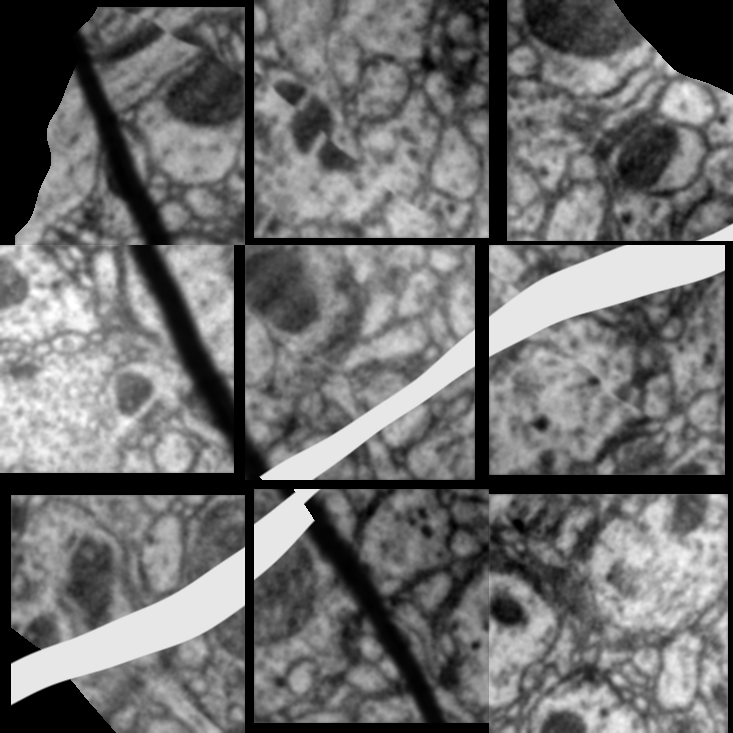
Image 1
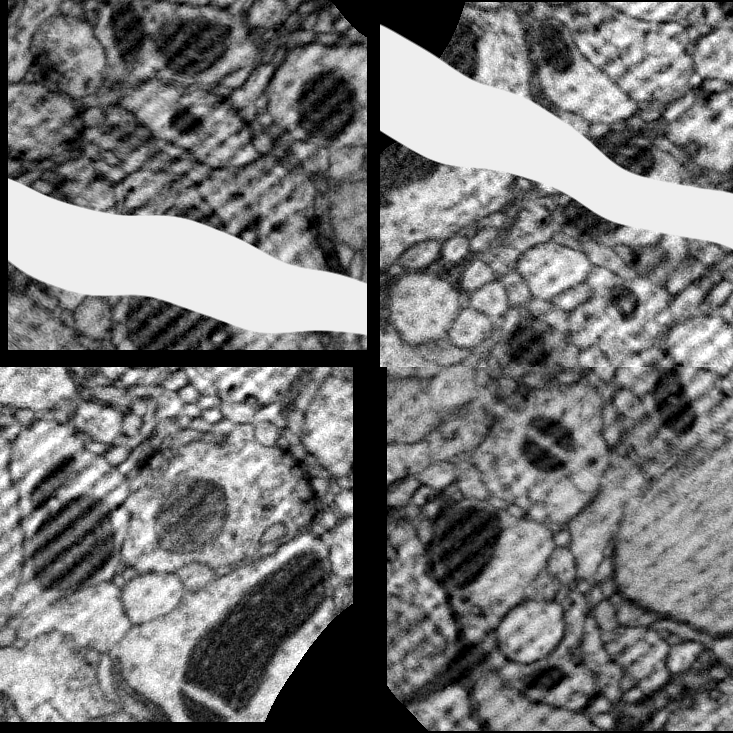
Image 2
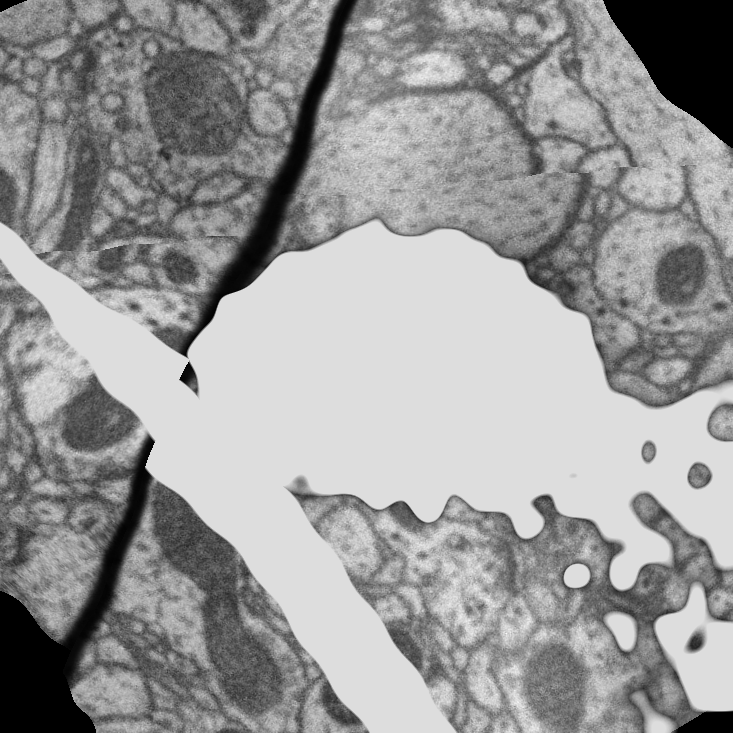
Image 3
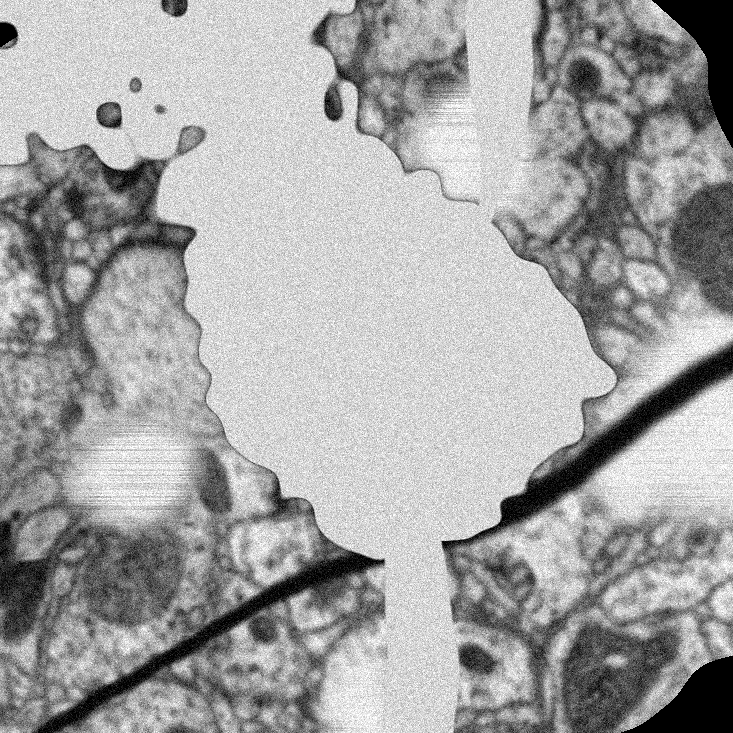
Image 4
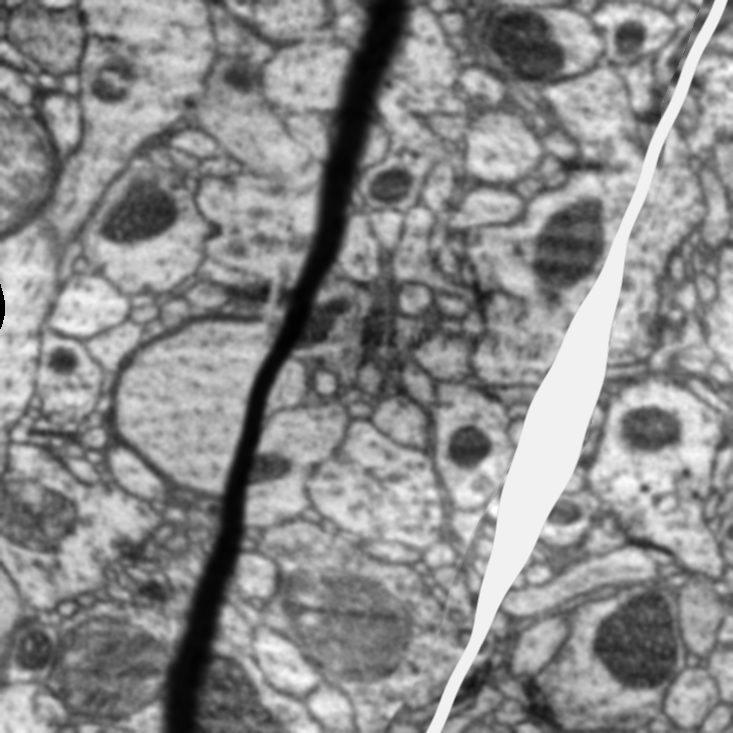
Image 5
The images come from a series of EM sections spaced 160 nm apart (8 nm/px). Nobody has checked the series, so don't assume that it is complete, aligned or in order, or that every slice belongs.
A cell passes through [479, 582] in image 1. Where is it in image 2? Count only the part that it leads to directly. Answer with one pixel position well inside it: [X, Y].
[201, 121]

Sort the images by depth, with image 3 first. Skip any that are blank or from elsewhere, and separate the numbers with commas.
3, 5, 1, 4, 2

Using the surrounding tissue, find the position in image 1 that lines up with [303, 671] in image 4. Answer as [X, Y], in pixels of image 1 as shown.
[455, 663]

